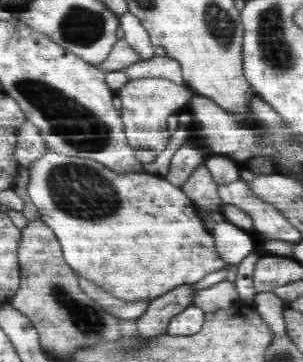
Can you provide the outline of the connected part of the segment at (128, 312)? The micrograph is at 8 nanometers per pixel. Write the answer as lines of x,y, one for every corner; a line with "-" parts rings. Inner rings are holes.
79,276
80,289
99,303
109,314
115,315
120,319
135,319
142,317
149,306
148,300
138,300
129,302
128,300
120,299
111,293
108,293
104,288
101,288
95,283
90,283
85,277

